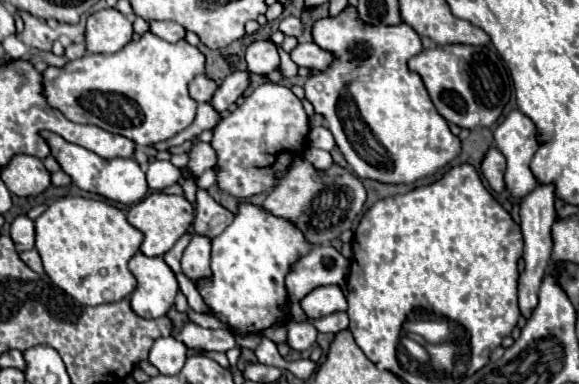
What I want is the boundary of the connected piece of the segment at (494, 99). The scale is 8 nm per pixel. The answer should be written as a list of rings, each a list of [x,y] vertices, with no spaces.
[[[492,43],[486,47],[440,45],[424,49],[408,61],[408,67],[422,77],[438,113],[464,129],[494,125],[510,99],[510,79]]]

